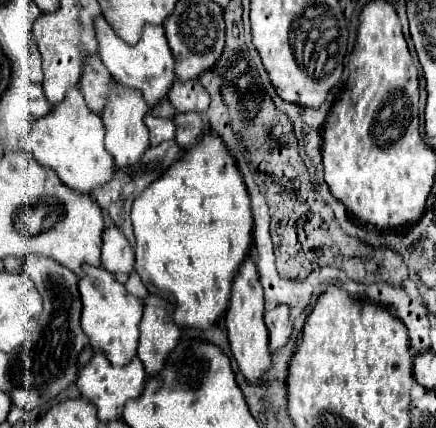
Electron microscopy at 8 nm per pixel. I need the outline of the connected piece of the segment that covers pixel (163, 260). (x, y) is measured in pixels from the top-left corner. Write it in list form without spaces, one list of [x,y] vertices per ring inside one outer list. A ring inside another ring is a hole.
[[[209,134],[185,152],[185,158],[173,164],[159,180],[143,190],[131,210],[137,240],[137,274],[149,294],[173,300],[173,320],[179,328],[205,330],[213,326],[229,306],[231,282],[251,250],[251,206],[243,178],[219,136]]]

